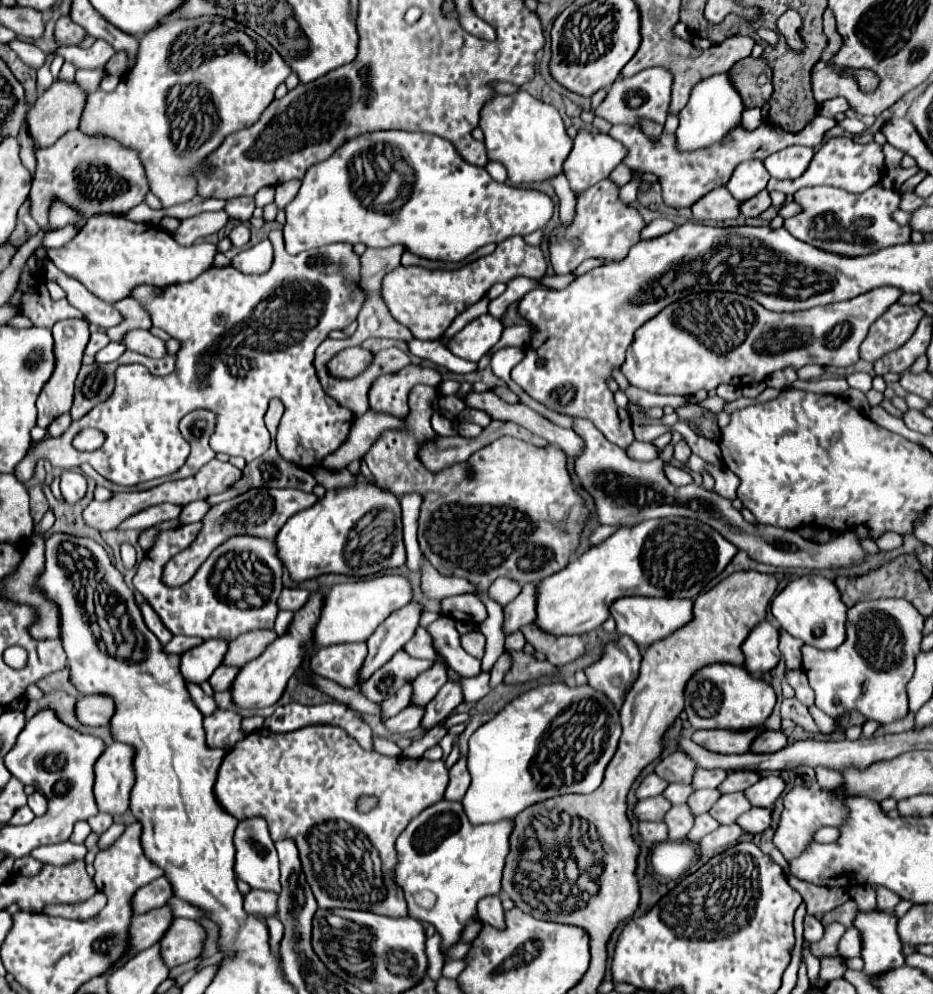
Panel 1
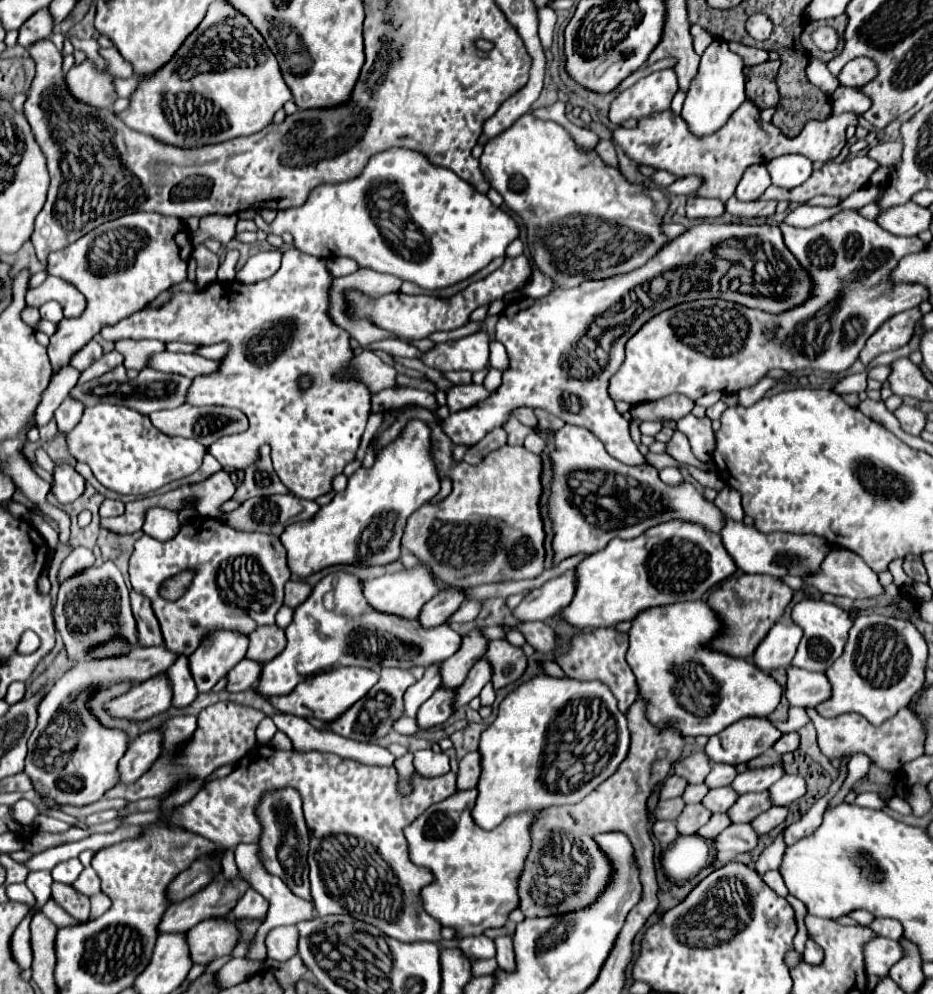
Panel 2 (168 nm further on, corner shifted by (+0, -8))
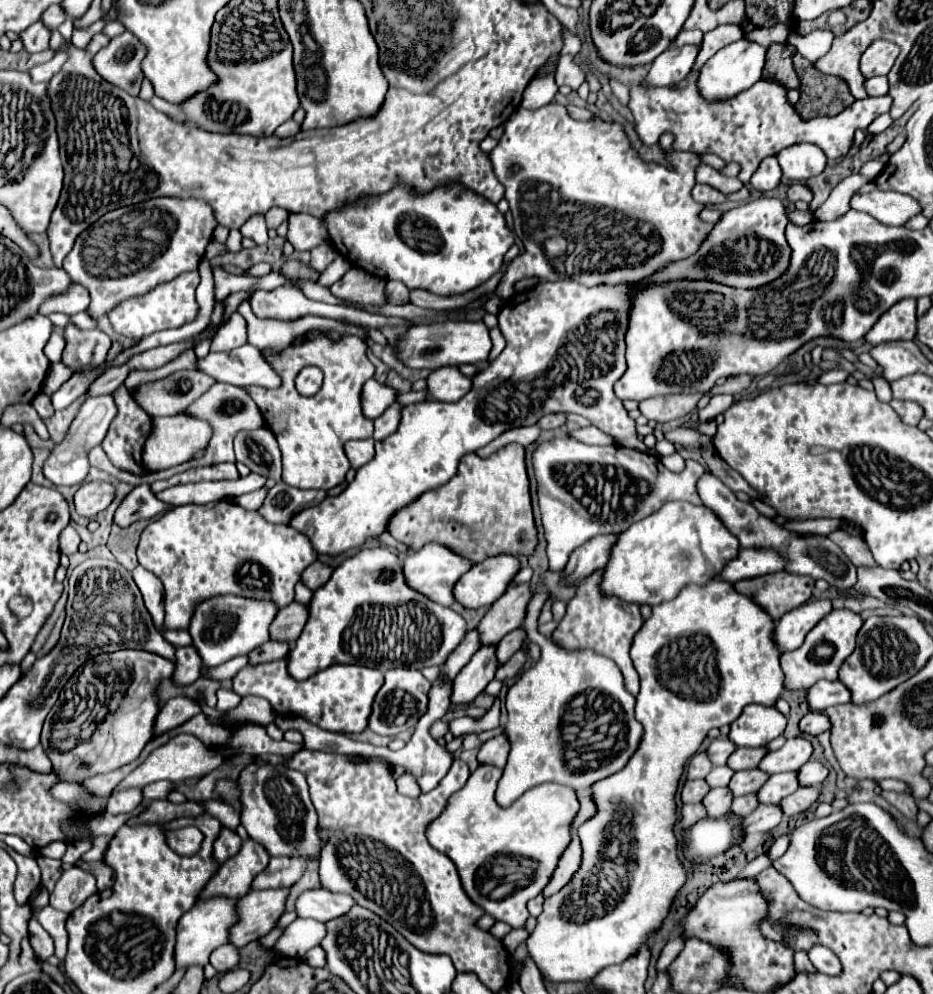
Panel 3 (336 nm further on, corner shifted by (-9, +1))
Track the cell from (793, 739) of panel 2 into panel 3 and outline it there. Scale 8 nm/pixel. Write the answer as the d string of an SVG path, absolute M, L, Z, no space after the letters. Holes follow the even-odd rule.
M808 713L800 721L800 729L808 735L820 735L830 729L830 719L824 713Z

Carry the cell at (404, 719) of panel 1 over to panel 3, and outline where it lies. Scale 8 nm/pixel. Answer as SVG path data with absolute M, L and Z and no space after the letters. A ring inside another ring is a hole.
M482 645L470 663L456 675L452 703L470 703L494 679L498 669L496 645Z

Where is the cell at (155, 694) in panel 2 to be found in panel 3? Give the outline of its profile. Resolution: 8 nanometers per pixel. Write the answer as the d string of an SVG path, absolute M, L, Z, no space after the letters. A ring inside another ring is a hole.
M192 645L176 649L176 659L178 659L178 663L176 663L176 671L174 671L174 681L178 685L188 685L200 677L202 657L198 655L198 651Z

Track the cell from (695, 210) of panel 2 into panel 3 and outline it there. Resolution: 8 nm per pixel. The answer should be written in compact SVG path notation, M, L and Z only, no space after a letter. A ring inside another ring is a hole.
M700 183L694 185L692 197L694 197L694 201L698 201L702 205L718 205L718 203L724 203L726 201L726 197L720 191L716 191L710 185L700 185Z

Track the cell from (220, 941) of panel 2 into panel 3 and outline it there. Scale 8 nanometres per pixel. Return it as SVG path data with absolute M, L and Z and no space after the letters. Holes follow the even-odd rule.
M288 887L276 891L248 891L238 901L240 921L230 929L230 943L236 947L244 947L246 943L268 935L282 917L288 895Z

